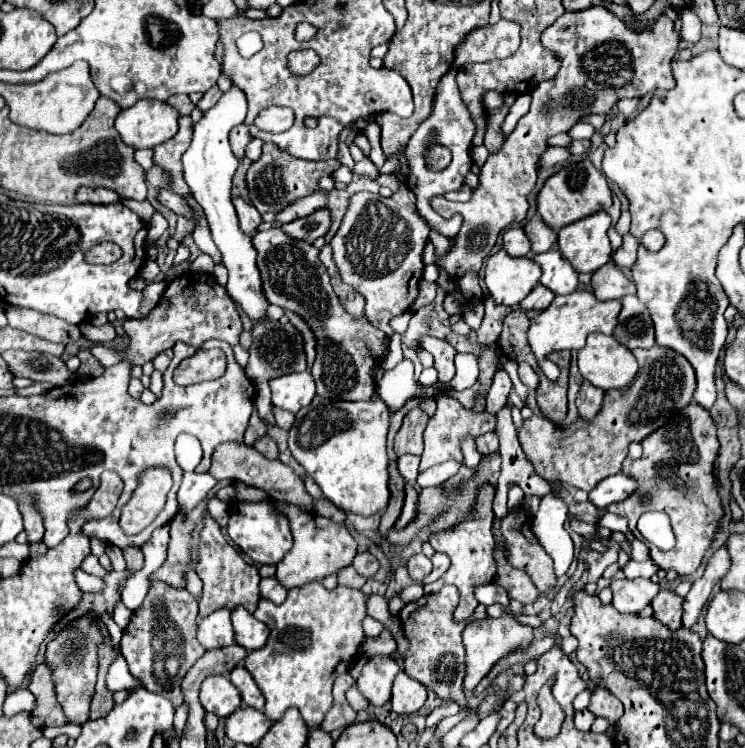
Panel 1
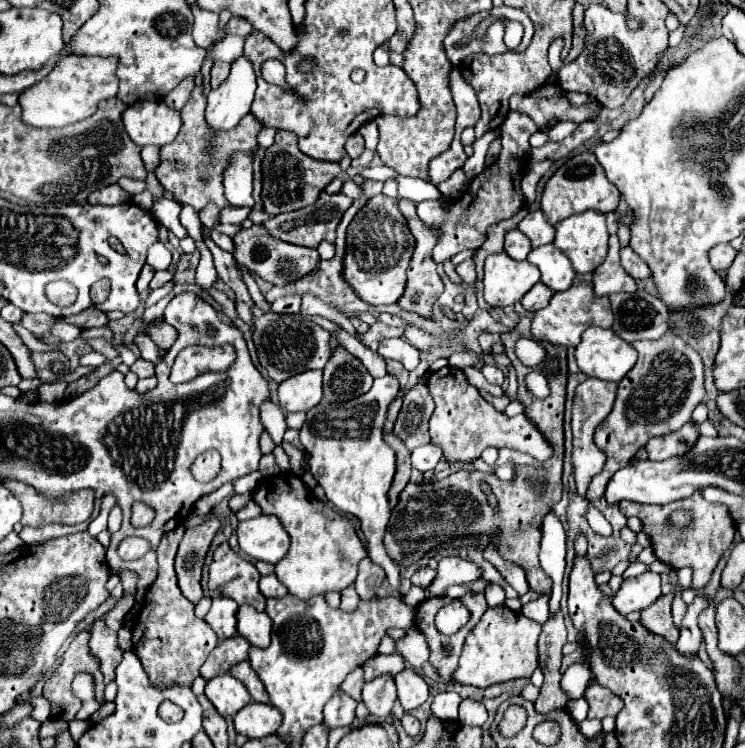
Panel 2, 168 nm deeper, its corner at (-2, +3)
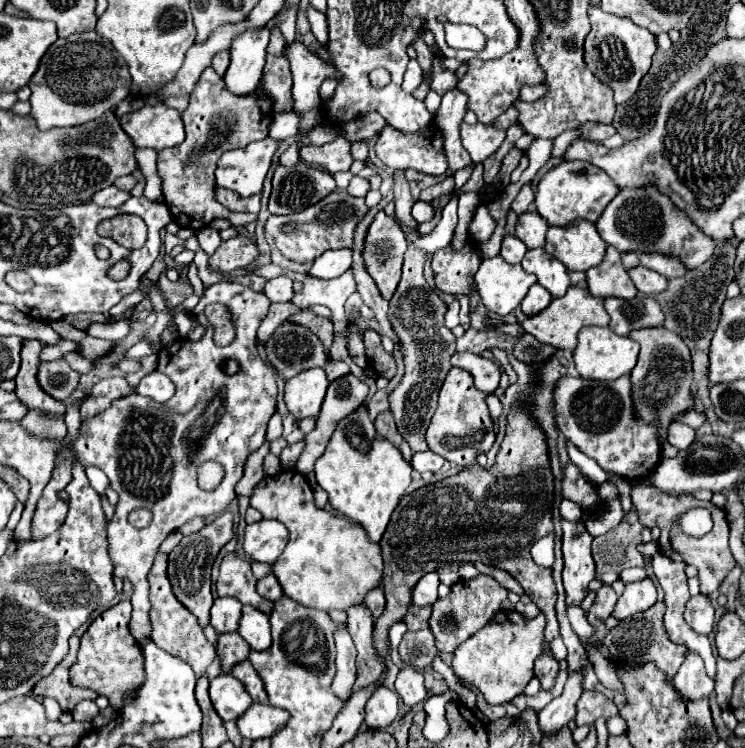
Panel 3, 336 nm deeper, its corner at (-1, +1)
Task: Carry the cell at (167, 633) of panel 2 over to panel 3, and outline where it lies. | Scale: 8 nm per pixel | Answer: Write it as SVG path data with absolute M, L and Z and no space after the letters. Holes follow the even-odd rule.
M158 554L154 560L154 566L150 568L148 574L148 584L150 584L150 602L152 602L152 610L150 610L150 620L152 620L152 640L164 648L166 652L172 652L176 656L180 656L184 662L188 662L196 676L202 676L208 668L208 664L214 660L216 650L214 646L204 638L202 628L196 624L196 616L186 610L176 596L172 594L170 582L166 578L166 554Z

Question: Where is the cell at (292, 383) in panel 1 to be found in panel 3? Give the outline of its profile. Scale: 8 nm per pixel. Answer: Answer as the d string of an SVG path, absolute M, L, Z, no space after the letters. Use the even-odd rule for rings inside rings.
M308 368L296 374L294 378L286 380L284 388L284 402L292 416L298 420L302 418L316 418L320 414L320 406L326 396L328 378L322 368Z

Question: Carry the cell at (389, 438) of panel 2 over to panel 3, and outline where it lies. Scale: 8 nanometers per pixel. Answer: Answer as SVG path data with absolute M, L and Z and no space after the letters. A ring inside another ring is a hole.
M386 410L386 412L382 412L382 414L378 414L378 418L374 420L374 426L376 426L376 430L378 430L378 434L380 436L384 436L386 440L390 440L402 454L404 454L404 458L406 460L410 460L412 458L412 450L410 450L410 446L408 446L408 442L398 434L398 430L396 430L396 424L394 424L394 416L392 416L392 412L390 410Z

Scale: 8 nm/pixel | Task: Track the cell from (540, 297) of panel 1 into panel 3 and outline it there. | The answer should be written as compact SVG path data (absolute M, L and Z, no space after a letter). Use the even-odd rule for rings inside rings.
M534 284L534 286L528 290L526 298L522 300L520 308L522 308L522 312L524 312L526 316L532 316L532 314L542 312L550 302L552 302L552 296L546 292L546 288L540 288L540 284Z

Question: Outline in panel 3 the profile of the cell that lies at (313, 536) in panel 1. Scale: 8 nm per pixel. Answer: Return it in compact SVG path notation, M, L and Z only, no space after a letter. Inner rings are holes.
M288 470L276 476L266 476L254 488L250 506L260 510L264 518L280 520L290 532L288 546L272 564L272 572L288 598L324 612L348 610L362 604L364 596L380 586L380 546L368 538L360 524L316 508L312 488L300 472Z

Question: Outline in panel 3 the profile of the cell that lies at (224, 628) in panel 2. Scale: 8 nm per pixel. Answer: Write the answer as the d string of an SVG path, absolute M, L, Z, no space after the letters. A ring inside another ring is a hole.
M216 598L212 606L212 628L218 634L224 632L236 632L238 622L240 622L240 612L242 604L236 598Z

